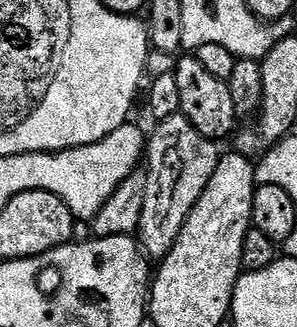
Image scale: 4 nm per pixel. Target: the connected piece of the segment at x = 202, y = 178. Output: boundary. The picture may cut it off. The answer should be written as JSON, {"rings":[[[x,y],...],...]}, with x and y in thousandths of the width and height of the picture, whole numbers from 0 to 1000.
{"rings":[[[609,346],[572,355],[522,391],[529,398],[505,410],[492,434],[498,520],[492,517],[485,547],[485,621],[478,624],[465,737],[471,761],[502,792],[549,795],[572,771],[579,749],[599,734],[633,670],[633,654],[653,636],[653,624],[667,624],[694,563],[707,563],[707,538],[721,538],[721,514],[734,514],[747,459],[727,450],[737,443],[717,425],[680,416],[680,404],[667,404],[667,391],[653,391],[653,379],[640,379],[640,367],[626,367]]]}

